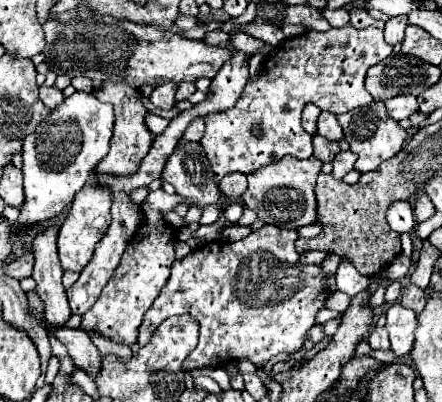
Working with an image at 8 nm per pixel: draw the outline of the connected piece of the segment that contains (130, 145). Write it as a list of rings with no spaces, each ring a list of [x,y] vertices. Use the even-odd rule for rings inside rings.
[[[103,82],[99,90],[93,92],[95,98],[101,102],[109,102],[115,108],[115,128],[113,128],[113,138],[111,138],[111,150],[109,154],[97,164],[95,172],[107,172],[115,176],[129,176],[133,174],[141,160],[147,156],[151,144],[153,144],[153,134],[145,126],[145,116],[149,110],[141,104],[141,92],[135,86],[129,86],[127,82]]]

